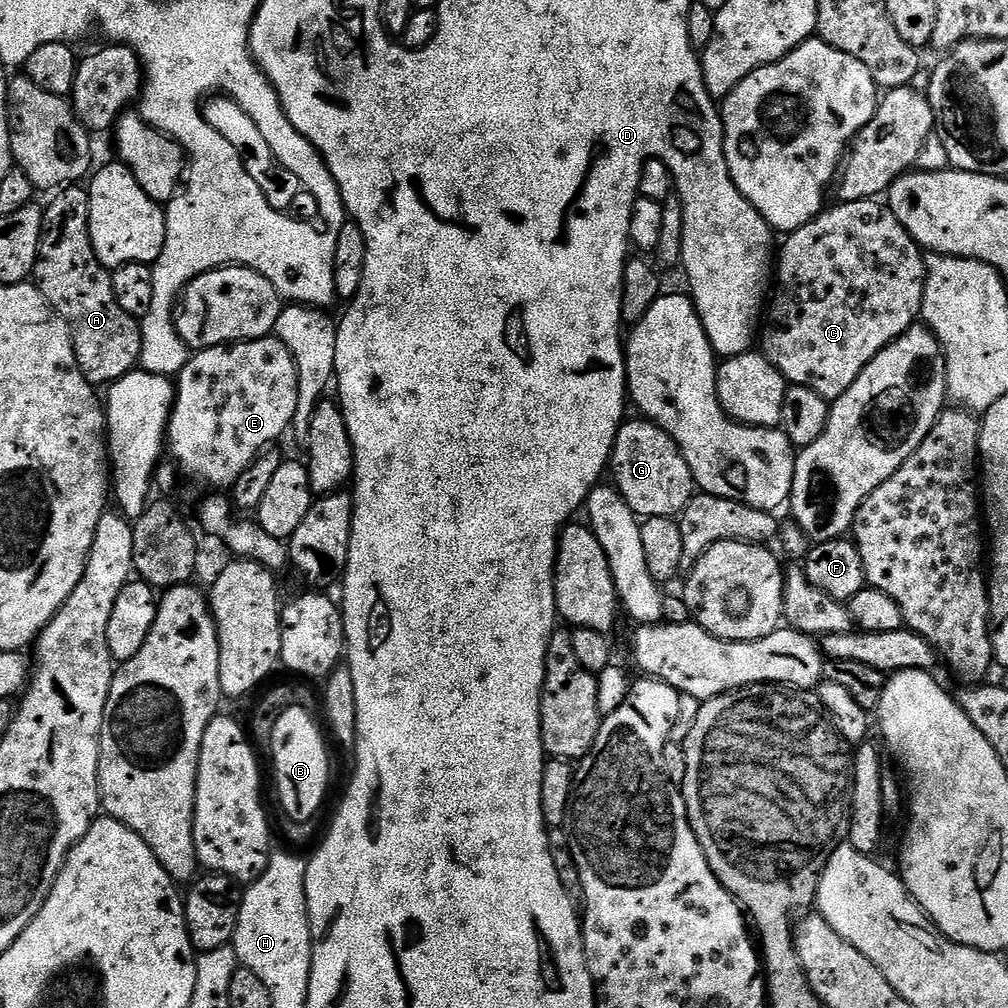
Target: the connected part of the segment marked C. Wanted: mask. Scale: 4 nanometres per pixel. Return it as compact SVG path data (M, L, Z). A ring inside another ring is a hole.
M879 199L836 202L806 226L787 233L785 240L774 264L774 291L762 324L762 351L789 385L806 386L835 402L881 350L921 319L925 253Z

